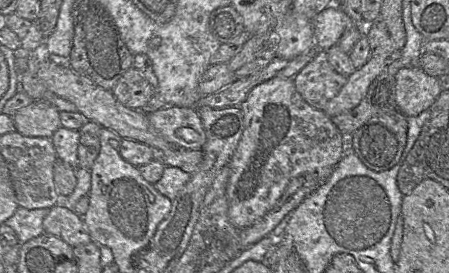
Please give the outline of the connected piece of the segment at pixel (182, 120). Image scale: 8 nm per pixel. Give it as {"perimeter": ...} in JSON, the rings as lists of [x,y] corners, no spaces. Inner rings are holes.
{"perimeter":[[[166,105],[148,114],[148,118],[155,130],[173,146],[202,150],[206,133],[196,108]]]}

